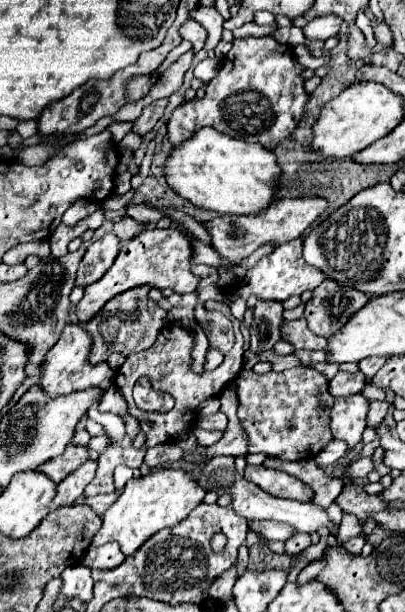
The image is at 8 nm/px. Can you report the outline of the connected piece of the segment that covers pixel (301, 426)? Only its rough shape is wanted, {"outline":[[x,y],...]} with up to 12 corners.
{"outline":[[242,370],[248,454],[308,460],[330,440],[326,376]]}

